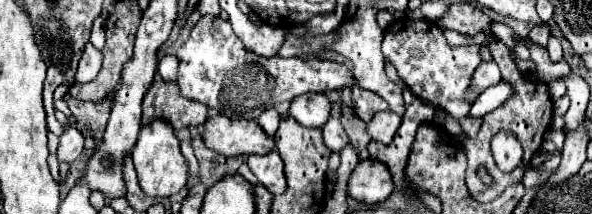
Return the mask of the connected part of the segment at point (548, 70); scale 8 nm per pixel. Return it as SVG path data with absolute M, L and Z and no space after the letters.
M534 45L534 49L528 49L532 55L532 61L536 65L536 77L539 81L549 82L554 77L566 77L570 71L570 65L566 61L558 61L554 63L548 55L548 49L542 45Z

